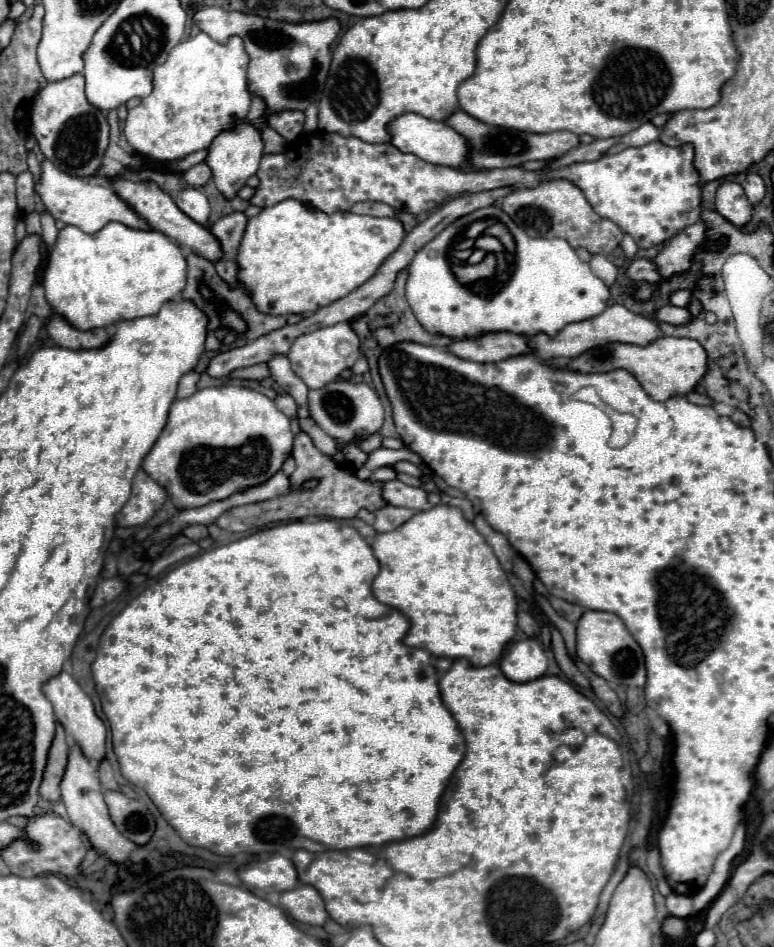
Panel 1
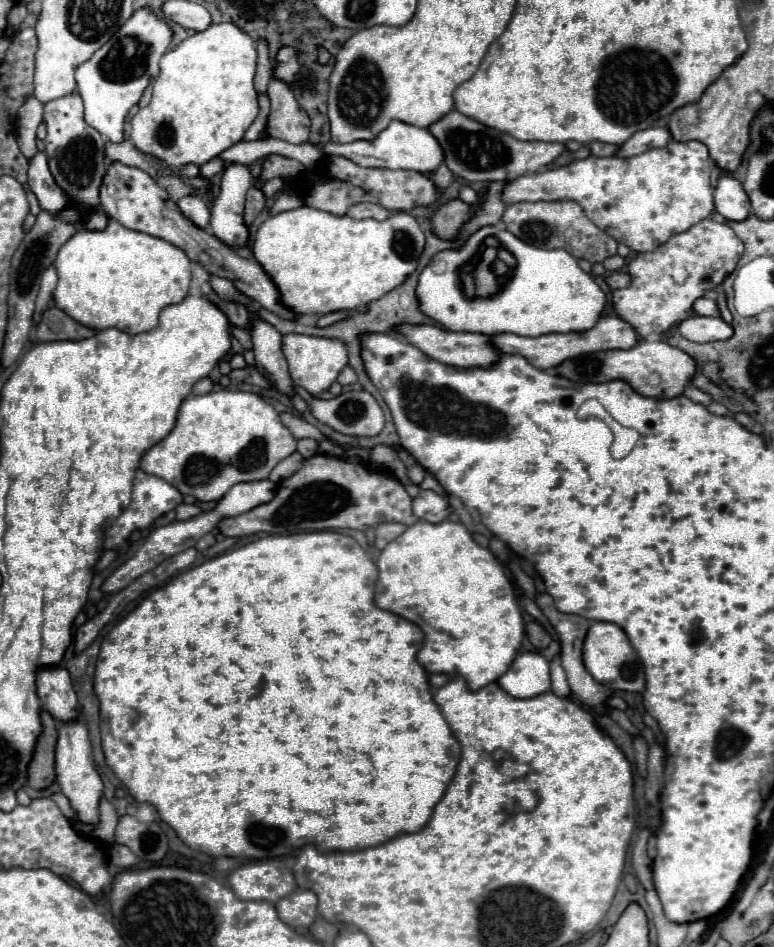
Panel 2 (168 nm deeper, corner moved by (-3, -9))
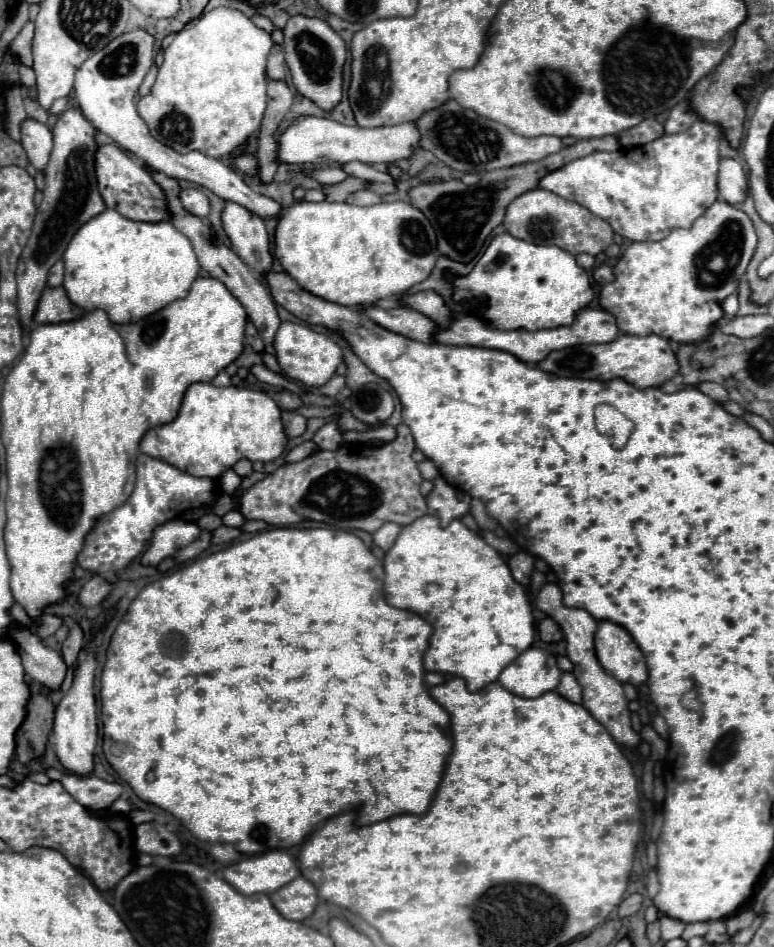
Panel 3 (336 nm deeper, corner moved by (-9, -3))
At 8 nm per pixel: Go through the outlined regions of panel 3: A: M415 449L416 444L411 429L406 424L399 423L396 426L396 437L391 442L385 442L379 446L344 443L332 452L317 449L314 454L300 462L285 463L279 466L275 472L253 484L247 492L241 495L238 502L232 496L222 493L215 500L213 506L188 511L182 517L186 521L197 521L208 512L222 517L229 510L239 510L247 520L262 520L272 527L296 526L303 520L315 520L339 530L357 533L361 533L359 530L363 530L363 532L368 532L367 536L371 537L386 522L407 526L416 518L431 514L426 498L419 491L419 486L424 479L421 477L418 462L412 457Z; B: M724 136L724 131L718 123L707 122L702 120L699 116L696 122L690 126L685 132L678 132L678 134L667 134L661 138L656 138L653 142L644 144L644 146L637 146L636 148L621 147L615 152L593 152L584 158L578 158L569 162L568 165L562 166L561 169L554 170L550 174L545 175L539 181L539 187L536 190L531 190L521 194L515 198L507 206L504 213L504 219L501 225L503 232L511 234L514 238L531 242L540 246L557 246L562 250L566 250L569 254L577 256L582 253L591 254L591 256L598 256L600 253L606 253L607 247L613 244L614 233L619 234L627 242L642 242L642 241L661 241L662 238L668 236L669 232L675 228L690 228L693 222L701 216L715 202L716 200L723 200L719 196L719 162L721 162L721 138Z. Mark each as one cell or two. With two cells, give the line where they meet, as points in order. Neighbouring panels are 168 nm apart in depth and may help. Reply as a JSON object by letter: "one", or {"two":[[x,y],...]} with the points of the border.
{"A":"one","B":{"two":[[539,187],[580,203],[604,219],[614,232]]}}

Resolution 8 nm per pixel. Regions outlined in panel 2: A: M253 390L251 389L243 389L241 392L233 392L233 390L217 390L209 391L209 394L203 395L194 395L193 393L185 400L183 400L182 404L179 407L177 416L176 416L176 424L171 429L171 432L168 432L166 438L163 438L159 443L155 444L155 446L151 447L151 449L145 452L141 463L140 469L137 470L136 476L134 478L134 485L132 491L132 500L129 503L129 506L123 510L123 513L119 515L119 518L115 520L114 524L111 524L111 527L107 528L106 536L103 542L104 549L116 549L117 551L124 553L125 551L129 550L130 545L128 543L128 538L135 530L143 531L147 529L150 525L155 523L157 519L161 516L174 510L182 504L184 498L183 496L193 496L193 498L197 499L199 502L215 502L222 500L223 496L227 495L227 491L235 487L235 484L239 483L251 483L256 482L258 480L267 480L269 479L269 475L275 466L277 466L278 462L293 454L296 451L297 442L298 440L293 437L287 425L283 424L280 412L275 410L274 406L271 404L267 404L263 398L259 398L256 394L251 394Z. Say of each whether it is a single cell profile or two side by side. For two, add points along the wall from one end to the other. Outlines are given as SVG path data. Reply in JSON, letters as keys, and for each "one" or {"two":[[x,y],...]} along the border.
{"A":{"two":[[139,469],[161,477],[170,483],[182,496]]}}

